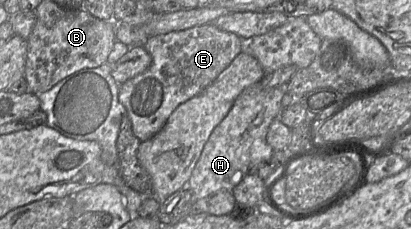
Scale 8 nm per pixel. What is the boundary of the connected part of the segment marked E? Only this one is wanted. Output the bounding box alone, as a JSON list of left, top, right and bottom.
[118,24,241,142]

